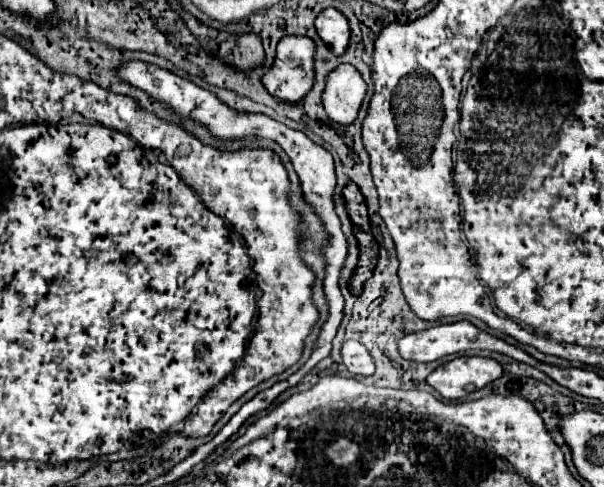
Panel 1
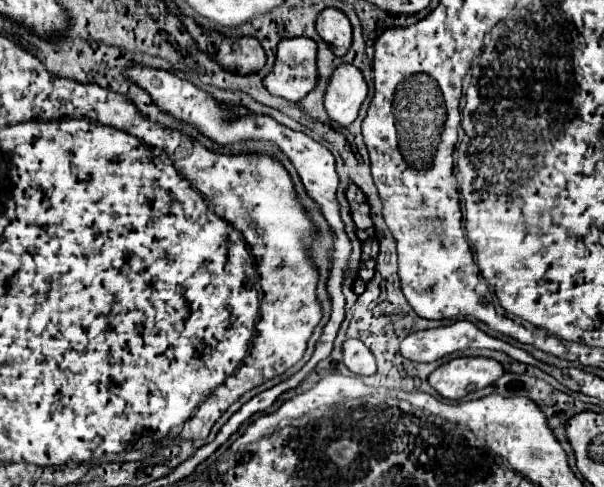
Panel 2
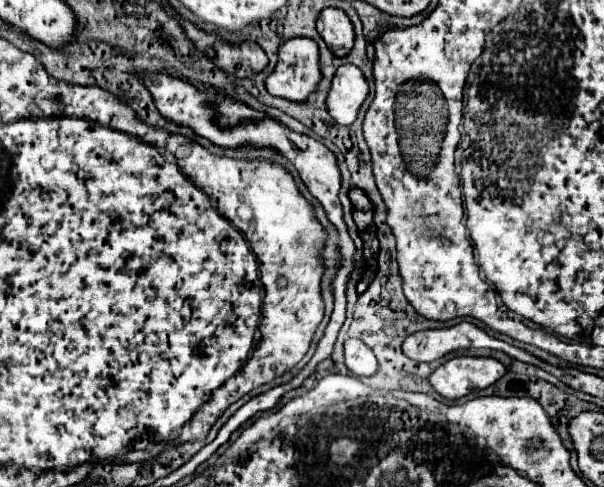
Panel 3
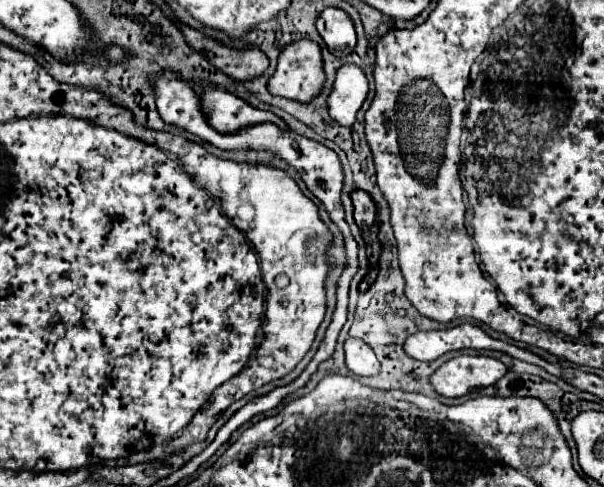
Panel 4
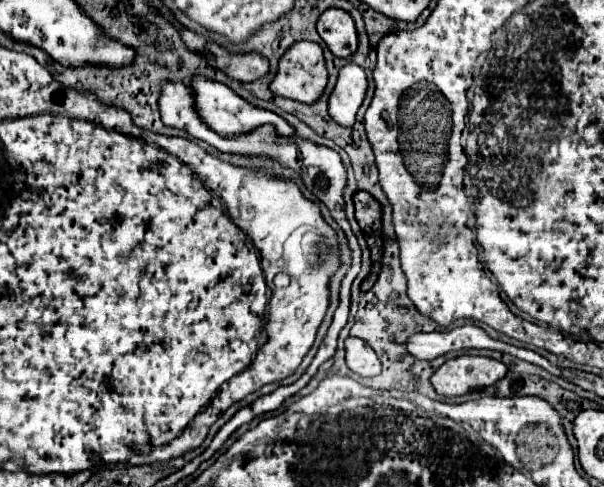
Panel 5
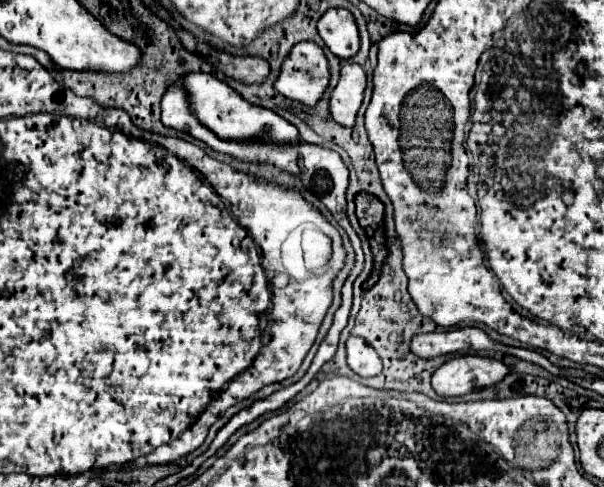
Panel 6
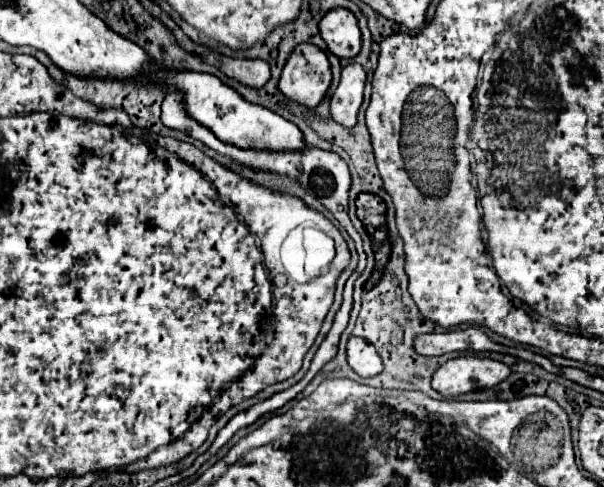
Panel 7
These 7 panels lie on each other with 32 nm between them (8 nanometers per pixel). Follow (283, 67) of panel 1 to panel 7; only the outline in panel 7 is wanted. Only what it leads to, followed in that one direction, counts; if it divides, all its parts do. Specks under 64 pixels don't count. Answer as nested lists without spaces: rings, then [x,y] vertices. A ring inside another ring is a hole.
[[[304,42],[298,44],[286,60],[278,90],[306,108],[316,108],[324,98],[330,80],[332,72],[326,54],[318,46]]]

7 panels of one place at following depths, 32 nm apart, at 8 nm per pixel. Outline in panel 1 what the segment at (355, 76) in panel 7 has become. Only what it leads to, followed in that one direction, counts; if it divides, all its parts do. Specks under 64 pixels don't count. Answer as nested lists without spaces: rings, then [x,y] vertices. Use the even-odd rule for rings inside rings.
[[[340,64],[328,74],[322,92],[322,106],[326,114],[338,124],[352,124],[366,94],[366,82],[352,64]]]

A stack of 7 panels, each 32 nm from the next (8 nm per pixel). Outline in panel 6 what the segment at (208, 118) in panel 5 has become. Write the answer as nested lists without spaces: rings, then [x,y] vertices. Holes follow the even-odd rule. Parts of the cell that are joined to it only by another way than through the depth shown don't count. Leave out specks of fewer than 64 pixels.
[[[188,74],[182,78],[184,88],[188,90],[190,102],[192,102],[192,112],[198,116],[198,120],[208,126],[216,136],[222,140],[246,140],[252,136],[262,136],[264,128],[268,128],[268,142],[272,144],[296,144],[300,142],[298,130],[286,122],[282,116],[278,116],[272,110],[252,106],[248,104],[240,94],[236,94],[228,84],[220,82],[218,78],[210,74]]]

